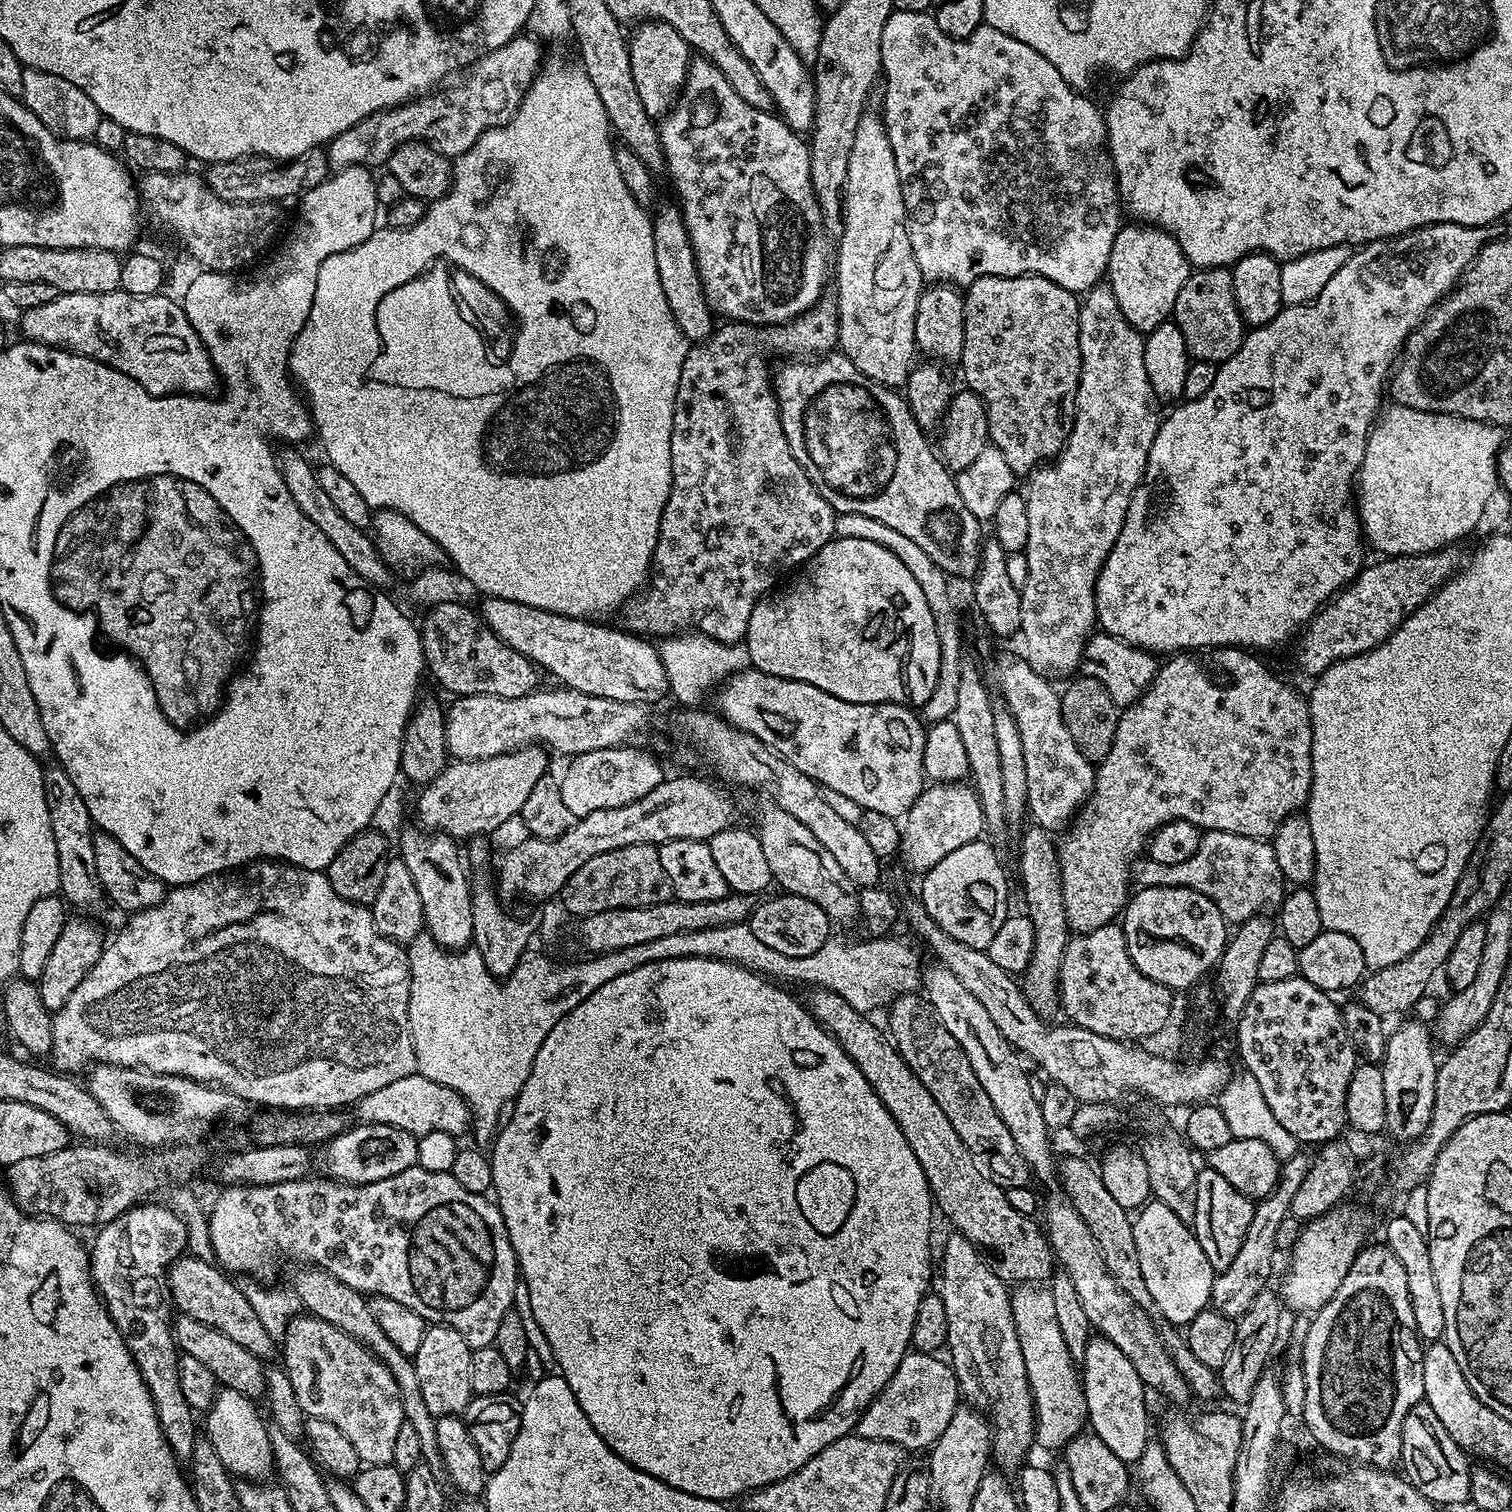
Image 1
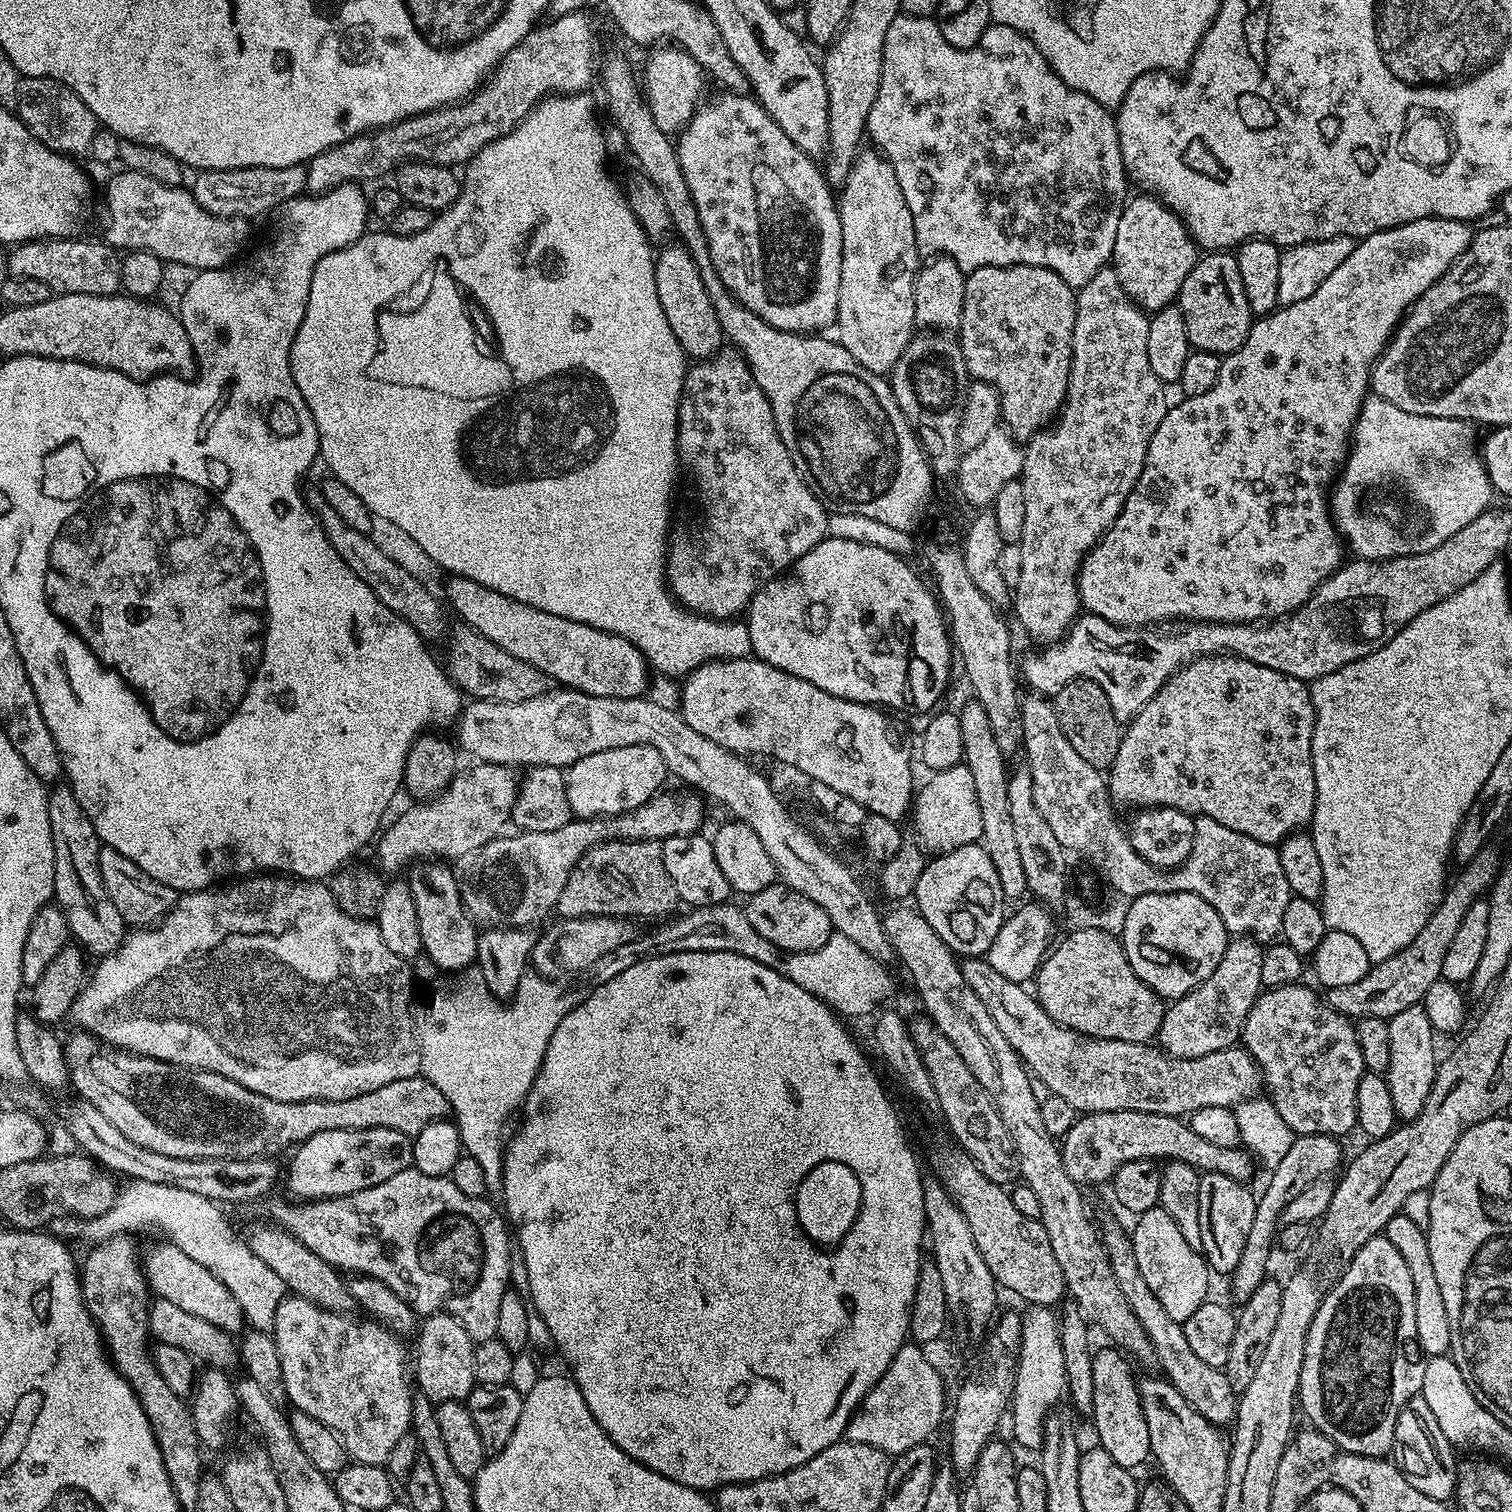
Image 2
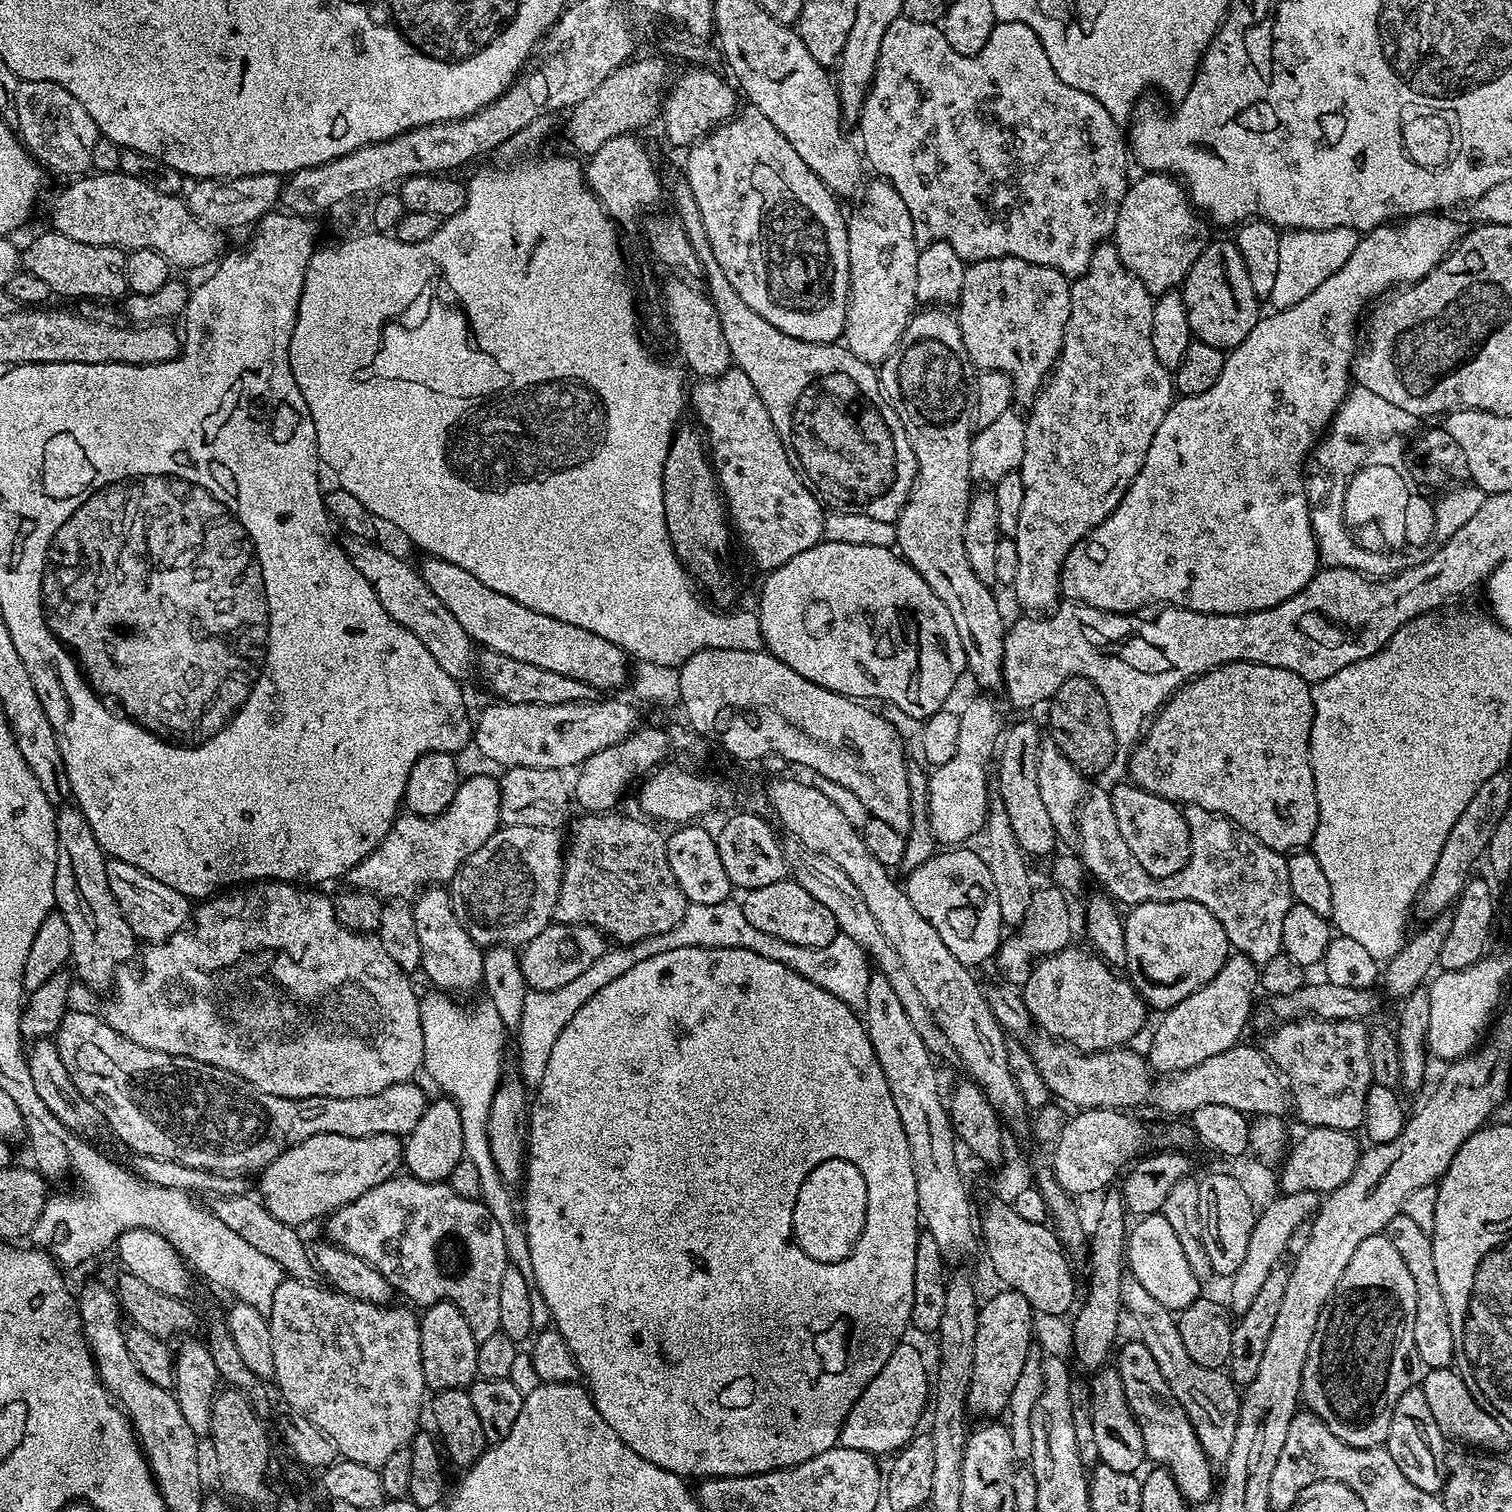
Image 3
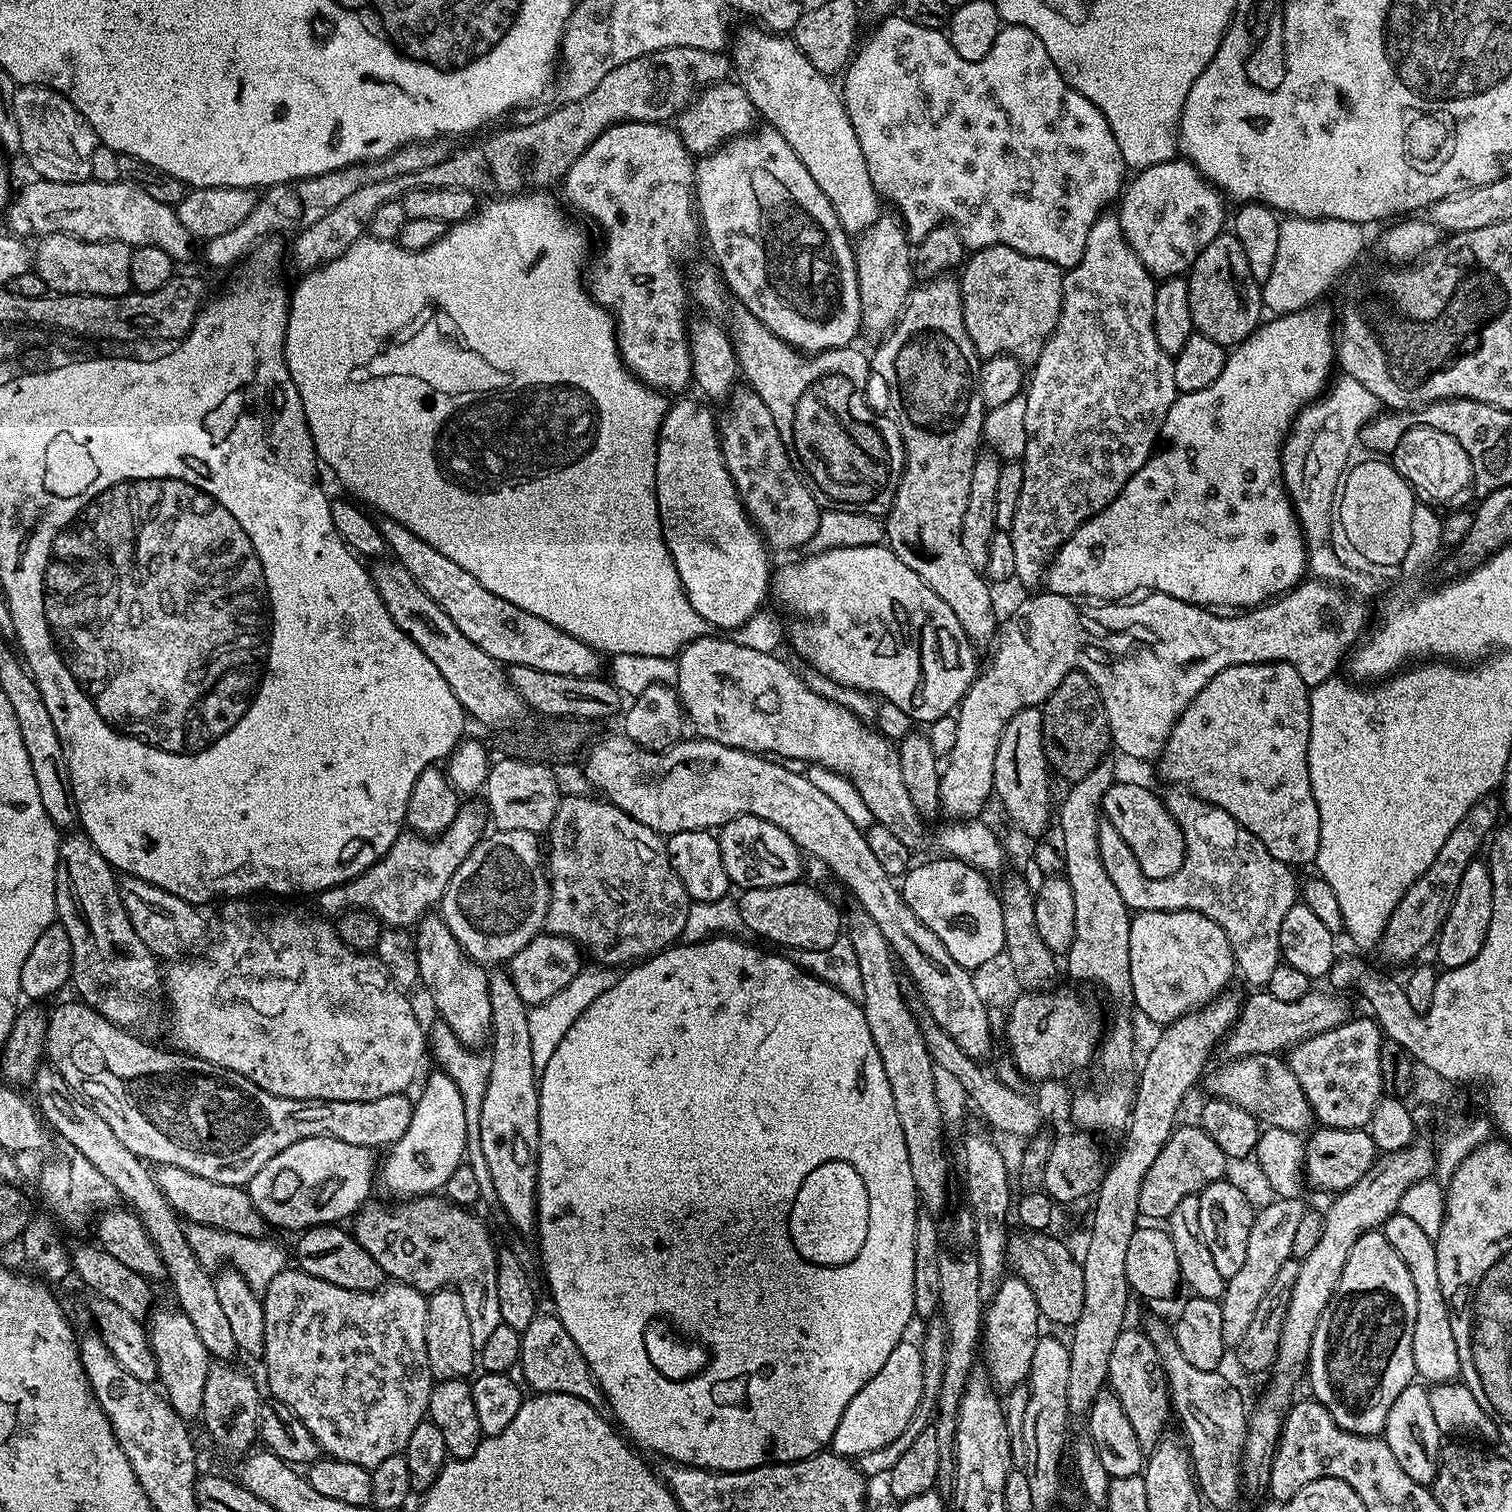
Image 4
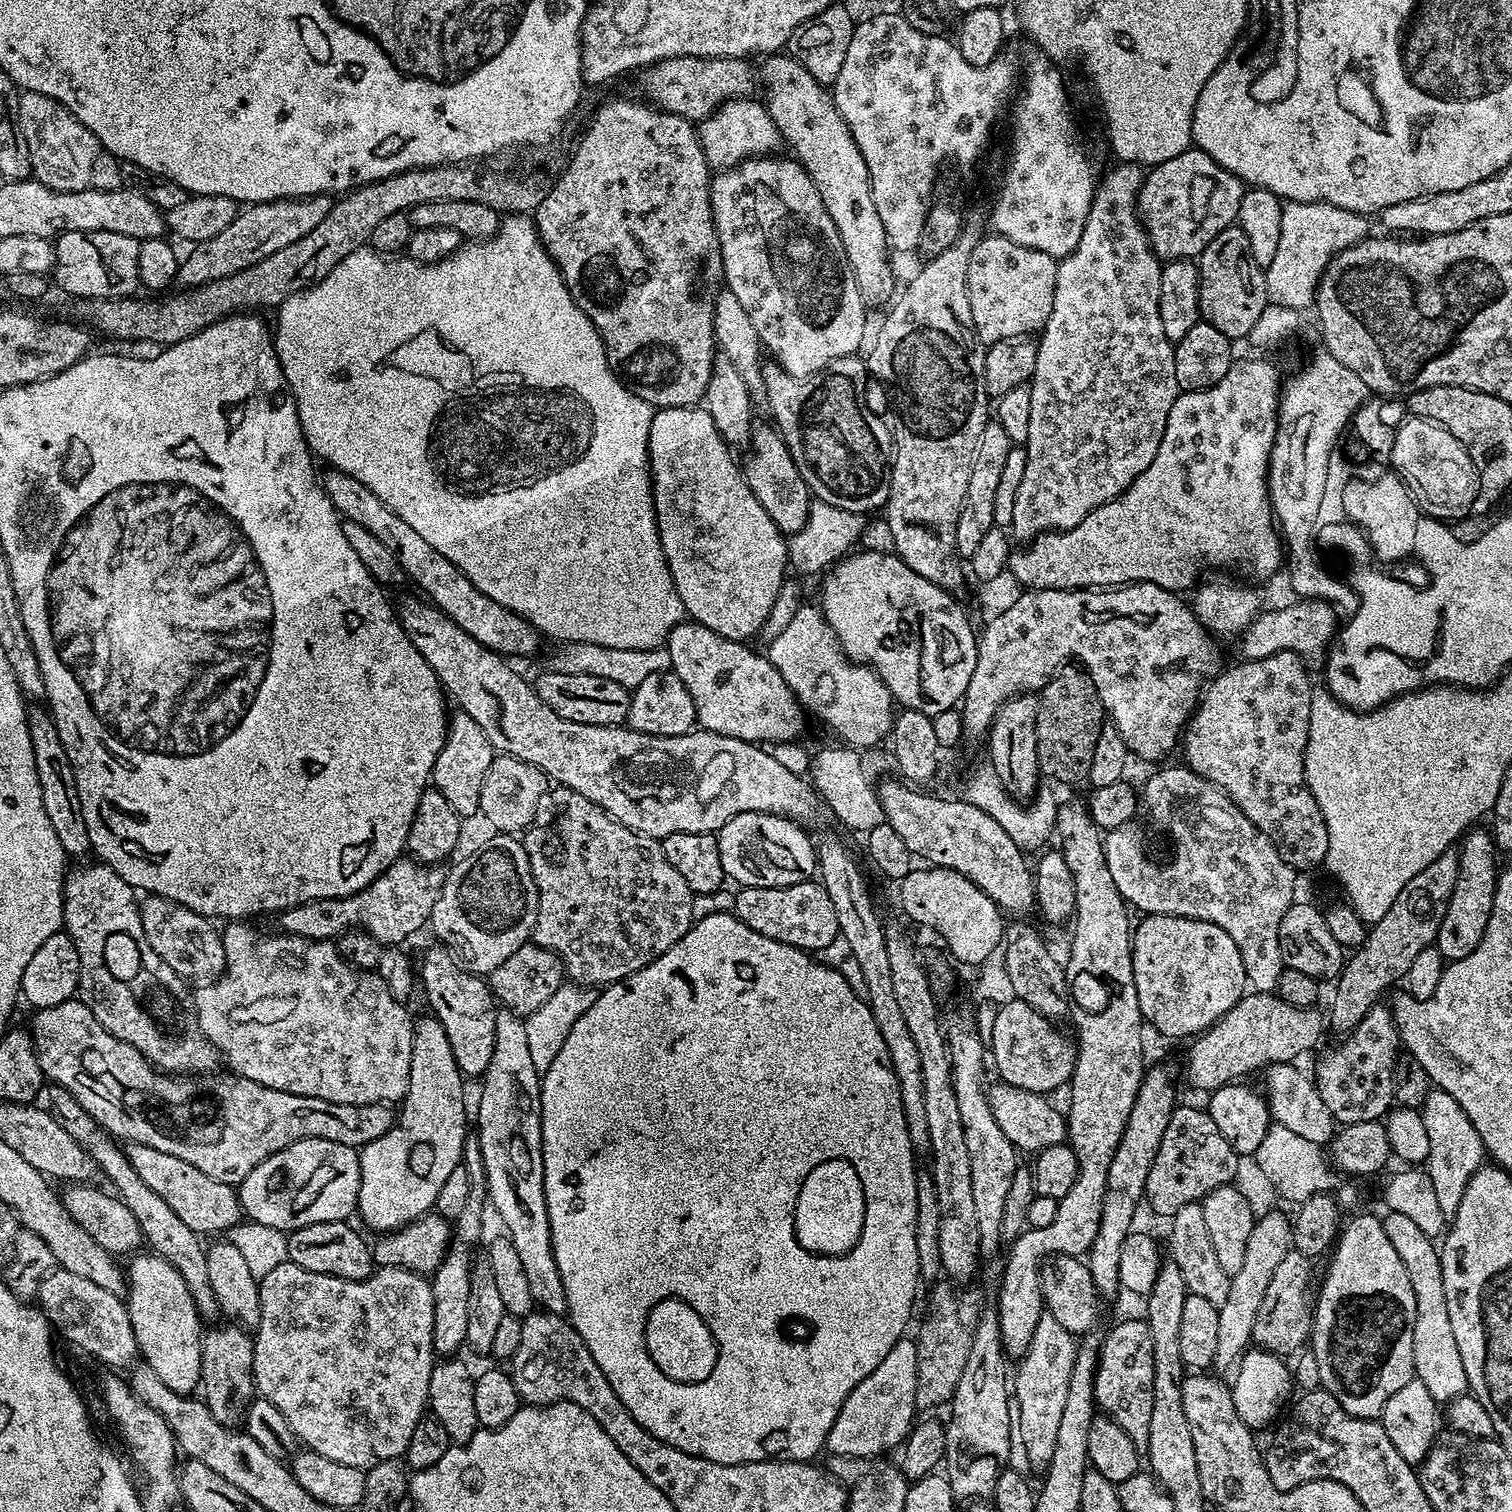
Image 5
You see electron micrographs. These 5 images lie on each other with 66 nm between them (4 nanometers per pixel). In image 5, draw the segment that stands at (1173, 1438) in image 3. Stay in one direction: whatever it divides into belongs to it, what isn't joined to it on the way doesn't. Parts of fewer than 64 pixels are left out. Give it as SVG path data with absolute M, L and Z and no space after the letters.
M1147 1319L1124 1320L1105 1335L1100 1349L1100 1364L1096 1367L1096 1407L1105 1417L1111 1418L1141 1450L1150 1442L1150 1410L1154 1410L1154 1342Z

